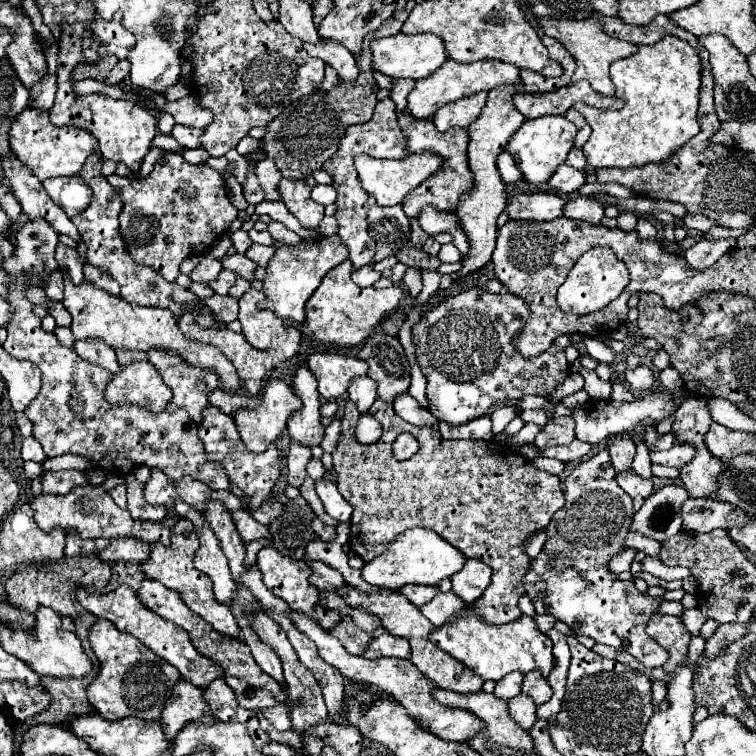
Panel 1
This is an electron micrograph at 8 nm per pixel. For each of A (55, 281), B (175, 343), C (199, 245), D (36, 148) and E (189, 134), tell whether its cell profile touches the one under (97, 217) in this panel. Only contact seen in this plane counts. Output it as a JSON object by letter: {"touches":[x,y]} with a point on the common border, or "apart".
{"A":"apart","B":{"touches":[149,306]},"C":{"touches":[124,242]},"D":{"touches":[86,160]},"E":"apart"}

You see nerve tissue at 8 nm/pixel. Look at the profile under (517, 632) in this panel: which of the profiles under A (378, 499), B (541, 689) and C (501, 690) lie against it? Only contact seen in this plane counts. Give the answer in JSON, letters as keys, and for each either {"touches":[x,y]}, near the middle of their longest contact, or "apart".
{"A":{"touches":[491,623]},"B":{"touches":[539,672]},"C":{"touches":[511,672]}}

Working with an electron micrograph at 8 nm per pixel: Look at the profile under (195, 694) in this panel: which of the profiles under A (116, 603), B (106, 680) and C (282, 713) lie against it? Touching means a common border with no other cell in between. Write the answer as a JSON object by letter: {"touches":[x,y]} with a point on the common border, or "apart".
{"A":{"touches":[191,683]},"B":{"touches":[169,698]},"C":"apart"}

